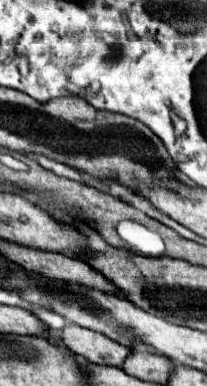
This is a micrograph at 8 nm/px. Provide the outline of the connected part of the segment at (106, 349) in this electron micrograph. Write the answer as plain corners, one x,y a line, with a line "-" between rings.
73,323
65,325
63,343
67,345
67,349
71,349
71,353
87,359
89,363
97,363
97,365
121,367
123,361
133,351
131,347
125,347
125,345
105,337
103,333
83,329

